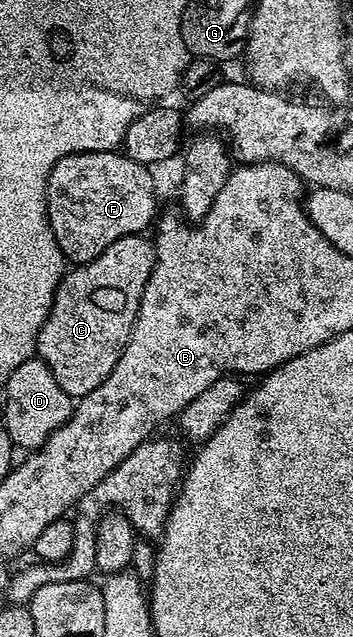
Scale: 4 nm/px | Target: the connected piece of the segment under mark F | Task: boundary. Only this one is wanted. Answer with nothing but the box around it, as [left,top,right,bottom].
[48,153,158,265]

